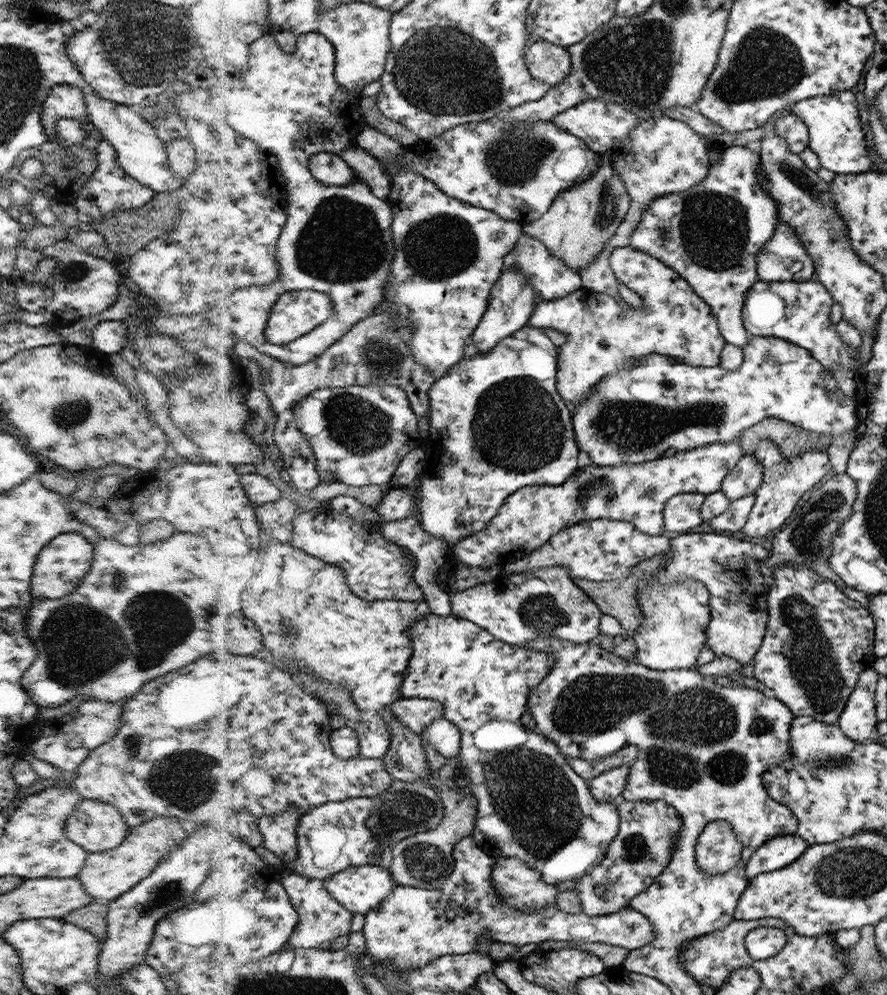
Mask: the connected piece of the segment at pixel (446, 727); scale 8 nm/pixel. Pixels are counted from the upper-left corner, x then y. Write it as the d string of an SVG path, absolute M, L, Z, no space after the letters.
M445 716L430 723L429 730L422 734L425 742L446 755L450 761L461 756L463 749L463 732Z

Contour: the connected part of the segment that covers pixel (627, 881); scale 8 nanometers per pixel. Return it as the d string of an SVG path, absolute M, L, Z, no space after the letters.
M624 801L618 803L621 816L617 837L609 845L601 864L575 881L574 891L581 900L582 913L602 917L630 907L630 900L648 886L668 866L674 842L681 831L682 818L678 811L663 801Z

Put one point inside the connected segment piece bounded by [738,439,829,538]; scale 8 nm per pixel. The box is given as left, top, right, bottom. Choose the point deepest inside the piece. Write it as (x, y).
(786, 480)

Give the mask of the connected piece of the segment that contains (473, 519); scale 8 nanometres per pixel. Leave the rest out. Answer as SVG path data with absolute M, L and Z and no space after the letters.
M527 326L518 330L513 336L506 338L496 348L486 353L479 353L470 360L462 360L459 365L453 367L446 376L440 376L439 381L430 391L431 398L431 436L436 440L436 446L430 460L428 460L426 470L420 476L423 483L419 486L419 493L415 493L410 486L392 487L379 503L379 511L385 523L396 520L406 520L421 511L421 522L423 527L434 536L447 540L450 544L456 545L464 541L472 533L477 533L485 528L488 522L497 516L497 512L504 506L510 496L525 486L532 485L552 485L556 486L565 483L580 468L580 448L576 440L576 429L573 426L573 413L570 406L561 397L560 391L556 387L558 358L561 348L552 344L550 338L546 336L543 329Z

